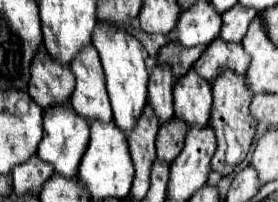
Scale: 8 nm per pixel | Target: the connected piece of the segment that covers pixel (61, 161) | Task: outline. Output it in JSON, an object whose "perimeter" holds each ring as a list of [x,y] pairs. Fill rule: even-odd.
{"perimeter":[[[55,107],[55,111],[45,111],[43,115],[43,139],[39,143],[37,157],[53,167],[53,171],[65,179],[77,175],[81,157],[89,145],[89,123],[79,119],[71,107]]]}

